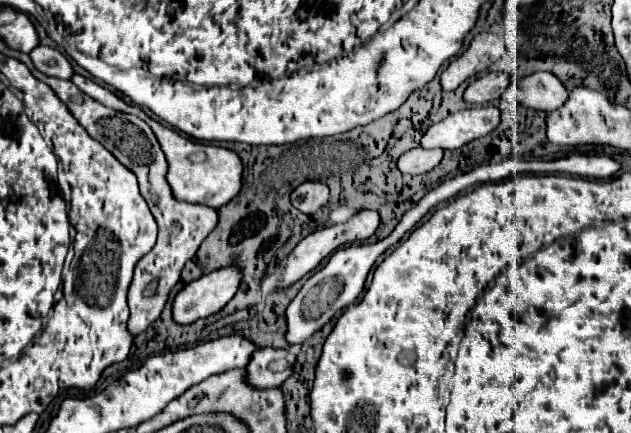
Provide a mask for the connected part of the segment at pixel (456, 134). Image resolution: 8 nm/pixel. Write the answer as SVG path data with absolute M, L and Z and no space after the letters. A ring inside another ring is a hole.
M482 106L482 108L470 108L470 110L460 110L460 112L454 112L450 114L448 118L444 118L442 122L438 124L432 124L426 134L422 136L420 140L420 146L422 148L462 148L464 144L476 140L476 138L482 138L486 134L490 134L500 122L500 110L494 108L494 106Z

